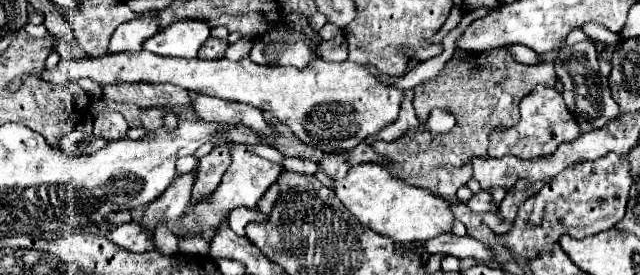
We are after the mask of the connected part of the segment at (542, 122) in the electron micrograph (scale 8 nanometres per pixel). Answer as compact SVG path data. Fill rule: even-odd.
M536 85L520 101L520 121L518 121L518 125L514 125L510 129L494 129L490 133L488 155L490 157L514 155L518 159L528 161L528 159L552 155L558 149L558 145L574 141L576 137L580 137L580 125L576 123L576 117L568 111L560 91L554 89L554 87Z

